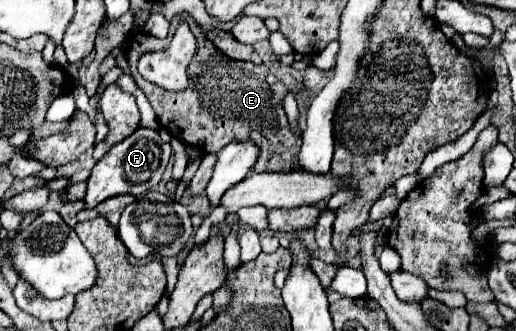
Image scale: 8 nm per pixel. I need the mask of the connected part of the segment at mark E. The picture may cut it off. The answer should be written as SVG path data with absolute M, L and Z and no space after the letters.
M196 23L188 25L198 39L198 53L194 57L194 63L190 65L190 91L184 93L168 93L158 89L150 81L144 81L136 71L136 45L128 37L132 75L138 87L146 93L160 127L174 135L174 139L198 149L206 149L206 153L216 153L230 141L250 139L262 149L258 163L252 167L252 173L298 171L300 137L290 131L286 113L282 109L282 97L288 93L282 81L278 81L264 65L226 59L226 55L214 51L214 45L206 39Z

